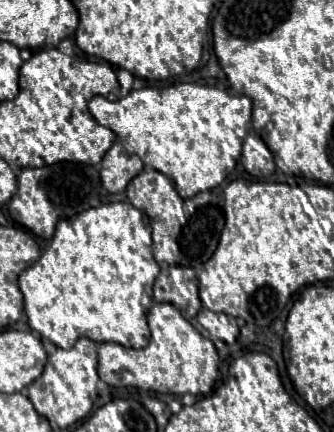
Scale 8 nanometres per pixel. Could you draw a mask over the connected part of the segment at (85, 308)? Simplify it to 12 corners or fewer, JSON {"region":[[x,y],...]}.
{"region":[[130,202],[60,220],[30,328],[144,348],[160,266]]}

